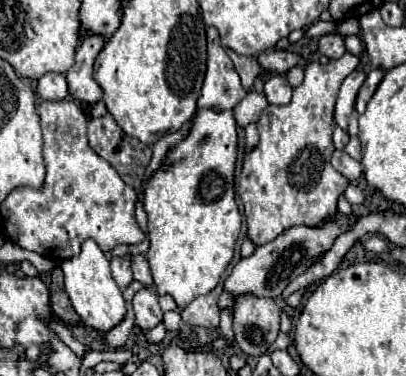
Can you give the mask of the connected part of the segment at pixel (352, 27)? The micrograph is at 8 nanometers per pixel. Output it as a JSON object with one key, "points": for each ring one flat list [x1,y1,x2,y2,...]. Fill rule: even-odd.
{"points":[[351,18,351,20,345,20,345,22,339,22,339,24,337,24,337,32,339,32,341,36,359,34,359,24,357,24,357,20,355,20,355,18]]}

